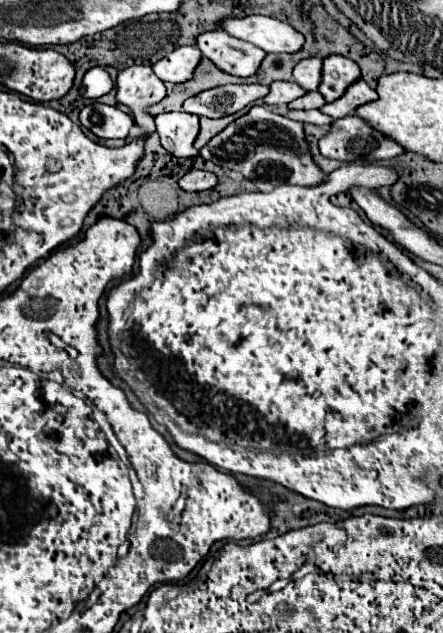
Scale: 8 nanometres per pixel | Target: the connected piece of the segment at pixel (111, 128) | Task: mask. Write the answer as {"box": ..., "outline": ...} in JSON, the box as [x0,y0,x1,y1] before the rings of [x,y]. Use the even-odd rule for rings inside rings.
{"box":[80,101,134,139],"outline":[[[98,101],[80,111],[80,123],[100,139],[126,139],[134,125],[130,115]]]}

